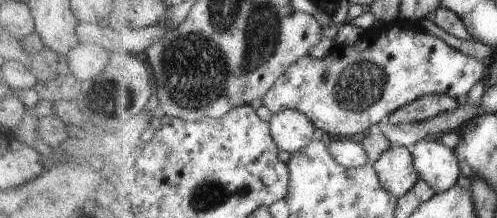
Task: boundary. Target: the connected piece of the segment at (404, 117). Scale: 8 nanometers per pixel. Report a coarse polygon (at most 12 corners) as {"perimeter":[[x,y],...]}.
{"perimeter":[[427,95],[403,105],[386,121],[420,123],[454,111],[457,97]]}

